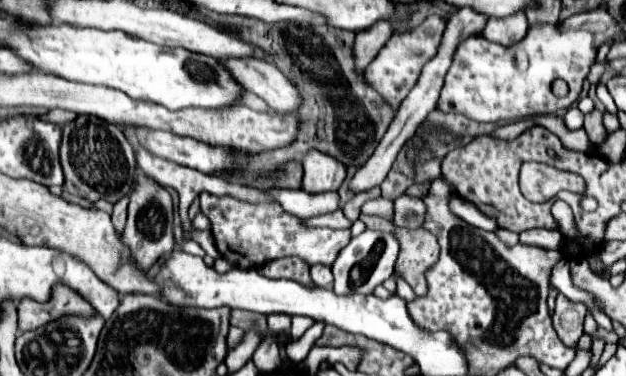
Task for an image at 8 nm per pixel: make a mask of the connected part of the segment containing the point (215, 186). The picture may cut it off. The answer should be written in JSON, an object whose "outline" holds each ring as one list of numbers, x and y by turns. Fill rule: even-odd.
{"outline":[[137,149,137,165,143,169,145,175,149,175,155,183,161,183,163,187,173,187,177,193,179,193,179,217,181,217,181,225,185,231,191,231,193,225,191,225,191,219,187,217,187,209,191,205,191,201,201,193,201,191,209,191,209,193,215,193,215,195,231,195,231,197,237,197,237,199,243,199,243,201,251,201,251,203,263,203,265,201,265,193,257,191,257,189,251,189,251,187,245,187,245,185,237,185,237,183,227,183,223,179,217,179,217,177,209,177,205,173,199,173,199,171,193,171,189,167,181,167,173,161,167,161,167,159,161,159,161,157,155,157,151,155,149,151,145,149]]}

